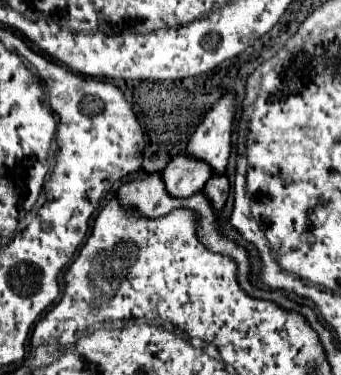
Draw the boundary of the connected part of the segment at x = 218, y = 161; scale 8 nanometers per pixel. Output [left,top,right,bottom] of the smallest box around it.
[187,91,235,173]

